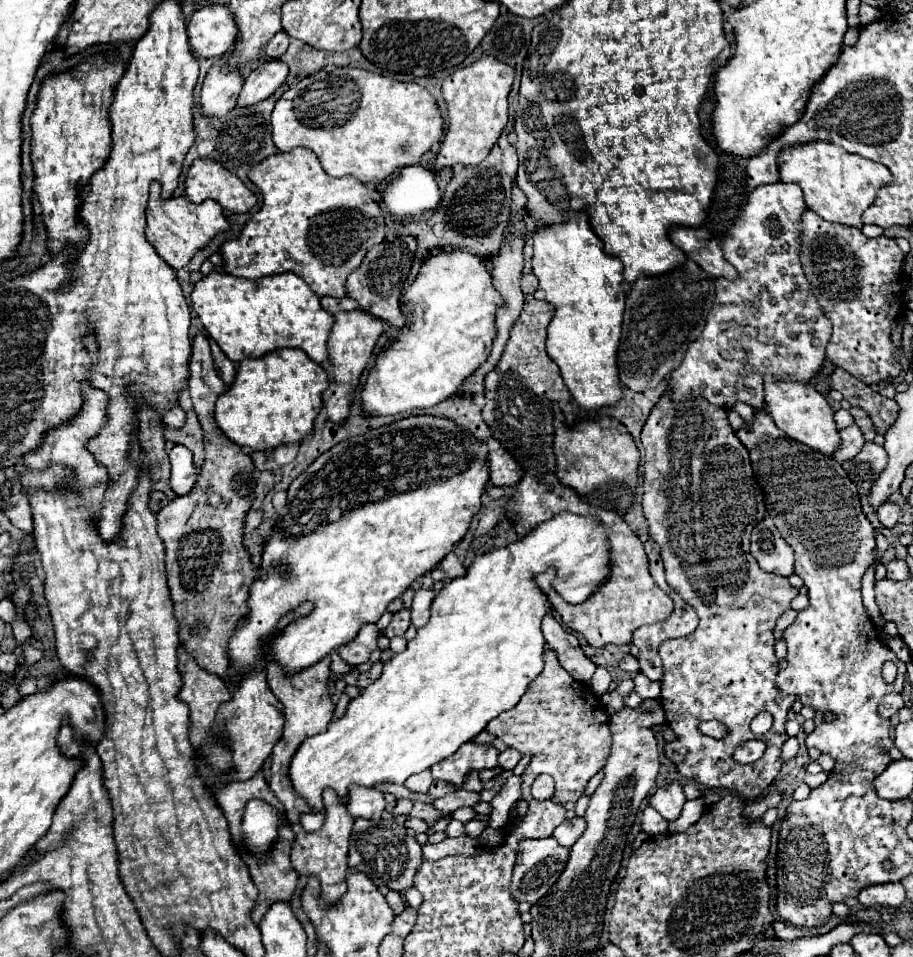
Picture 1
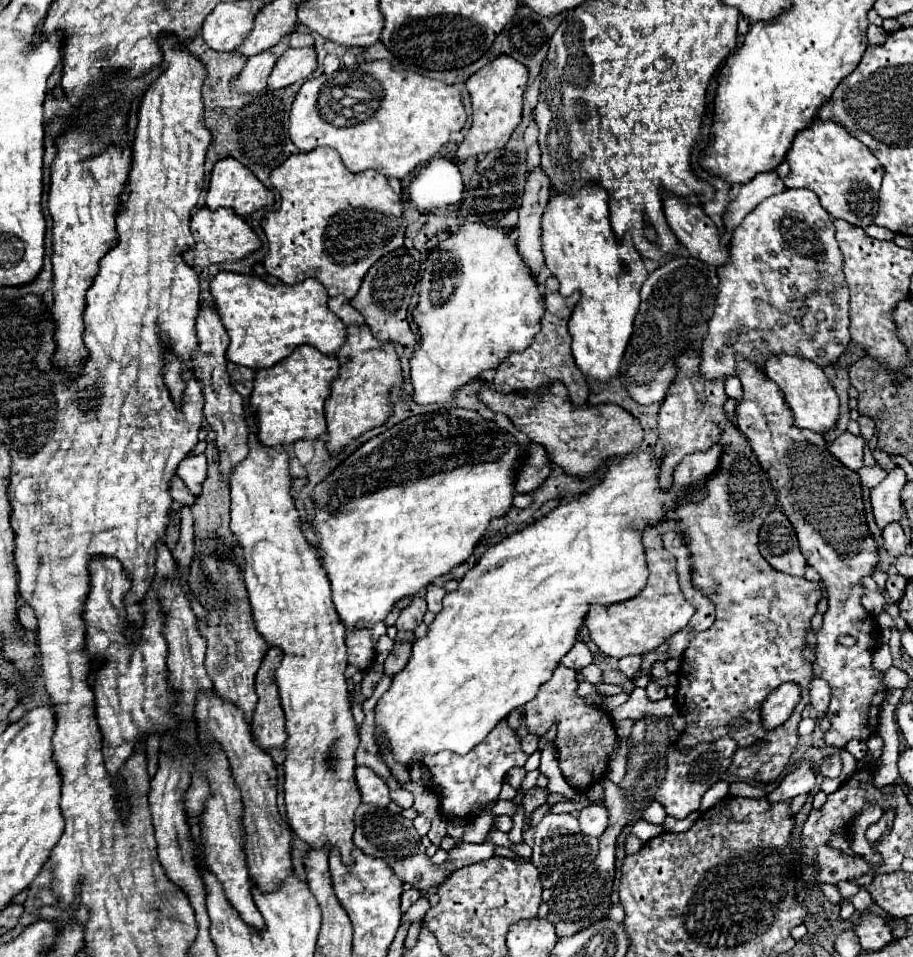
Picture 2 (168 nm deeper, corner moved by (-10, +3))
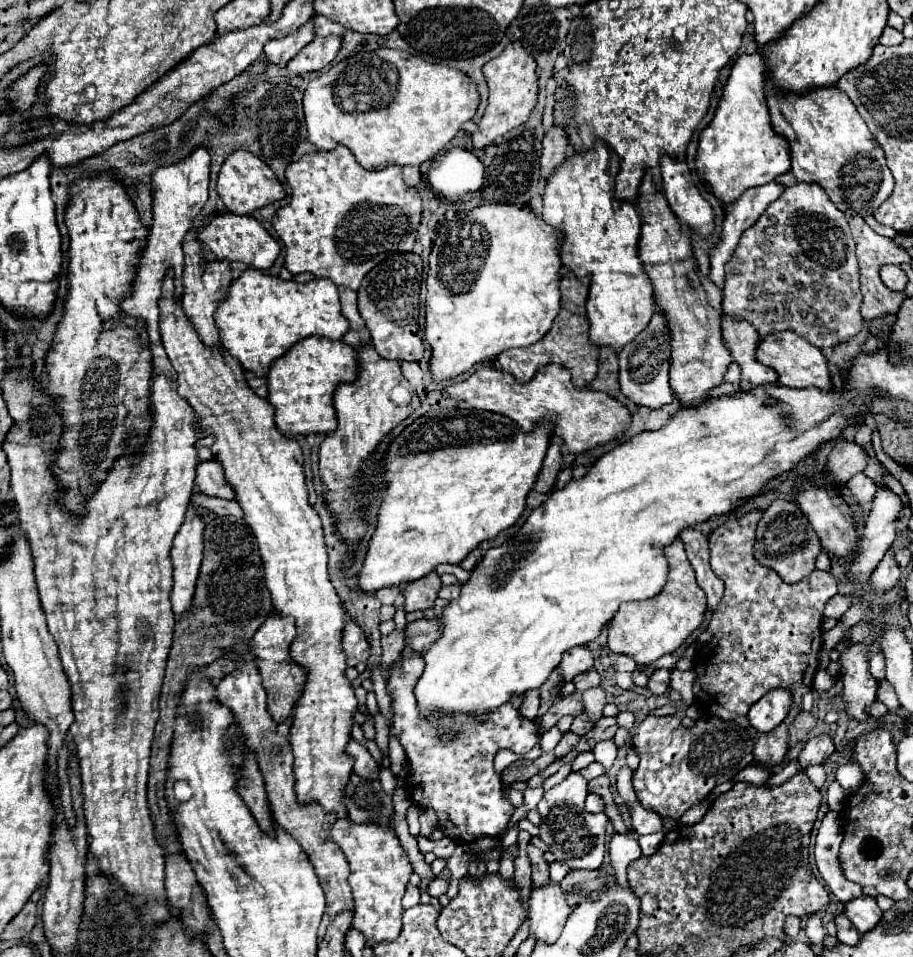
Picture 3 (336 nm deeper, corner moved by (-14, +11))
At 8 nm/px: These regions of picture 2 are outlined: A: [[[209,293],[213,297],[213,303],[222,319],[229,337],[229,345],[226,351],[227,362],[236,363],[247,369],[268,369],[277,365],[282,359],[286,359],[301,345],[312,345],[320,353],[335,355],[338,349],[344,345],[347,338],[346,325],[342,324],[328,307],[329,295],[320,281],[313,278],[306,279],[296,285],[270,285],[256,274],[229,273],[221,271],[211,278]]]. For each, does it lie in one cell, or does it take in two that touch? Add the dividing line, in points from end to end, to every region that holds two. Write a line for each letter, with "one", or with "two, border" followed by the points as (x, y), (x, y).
A: one

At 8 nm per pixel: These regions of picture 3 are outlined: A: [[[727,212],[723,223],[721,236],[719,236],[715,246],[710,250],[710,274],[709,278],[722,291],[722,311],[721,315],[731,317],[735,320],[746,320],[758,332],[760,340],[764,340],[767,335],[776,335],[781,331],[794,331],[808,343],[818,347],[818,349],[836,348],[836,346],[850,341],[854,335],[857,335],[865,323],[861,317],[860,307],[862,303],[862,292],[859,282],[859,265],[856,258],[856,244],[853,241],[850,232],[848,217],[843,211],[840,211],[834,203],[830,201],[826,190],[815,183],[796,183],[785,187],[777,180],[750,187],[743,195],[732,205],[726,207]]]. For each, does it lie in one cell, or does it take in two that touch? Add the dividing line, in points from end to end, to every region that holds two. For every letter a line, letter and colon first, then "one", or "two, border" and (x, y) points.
A: two, border (786, 187), (740, 235), (740, 239), (731, 257), (724, 264), (722, 288)

